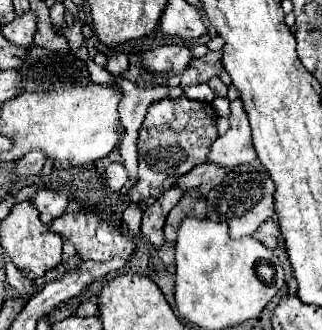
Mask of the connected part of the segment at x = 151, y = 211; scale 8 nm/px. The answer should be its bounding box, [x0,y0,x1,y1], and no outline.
[142,186,182,248]

